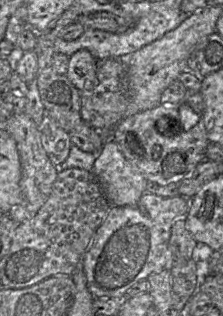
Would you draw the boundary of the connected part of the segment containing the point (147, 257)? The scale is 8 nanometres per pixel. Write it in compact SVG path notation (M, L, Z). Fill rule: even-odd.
M145 192L137 205L111 206L82 258L89 291L95 298L125 298L126 292L152 273L173 266L169 239L174 222L186 218L191 198L163 198Z

